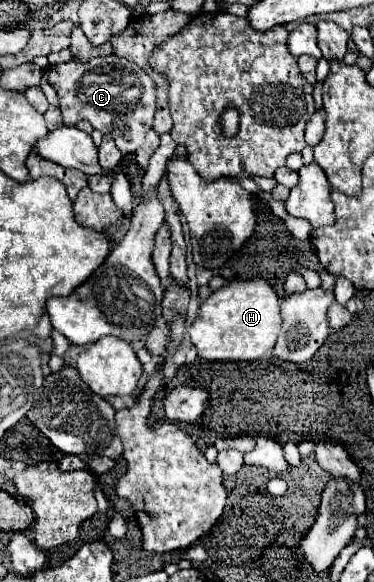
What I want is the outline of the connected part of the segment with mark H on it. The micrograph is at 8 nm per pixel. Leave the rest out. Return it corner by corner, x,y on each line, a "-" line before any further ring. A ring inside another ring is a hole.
233,280
215,290
197,310
197,318
189,328
189,338
197,354
209,362
227,360
259,360
267,356
279,336
281,316
279,298
267,280

